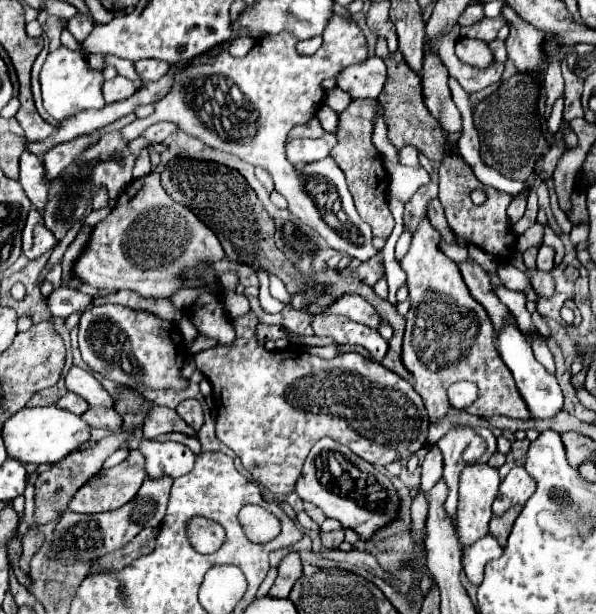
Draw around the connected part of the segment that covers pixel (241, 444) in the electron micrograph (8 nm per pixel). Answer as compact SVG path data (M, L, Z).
M253 313L237 317L233 323L237 325L237 339L233 345L201 351L195 355L195 363L197 369L211 381L215 405L219 407L217 439L233 449L253 479L273 495L287 495L295 489L303 461L321 437L331 437L337 443L347 445L353 453L371 465L383 467L387 463L407 459L421 447L429 445L429 417L425 413L421 395L409 381L389 371L381 363L365 359L355 351L339 353L331 361L307 355L297 349L267 351L265 345L255 337L255 327L259 321Z

